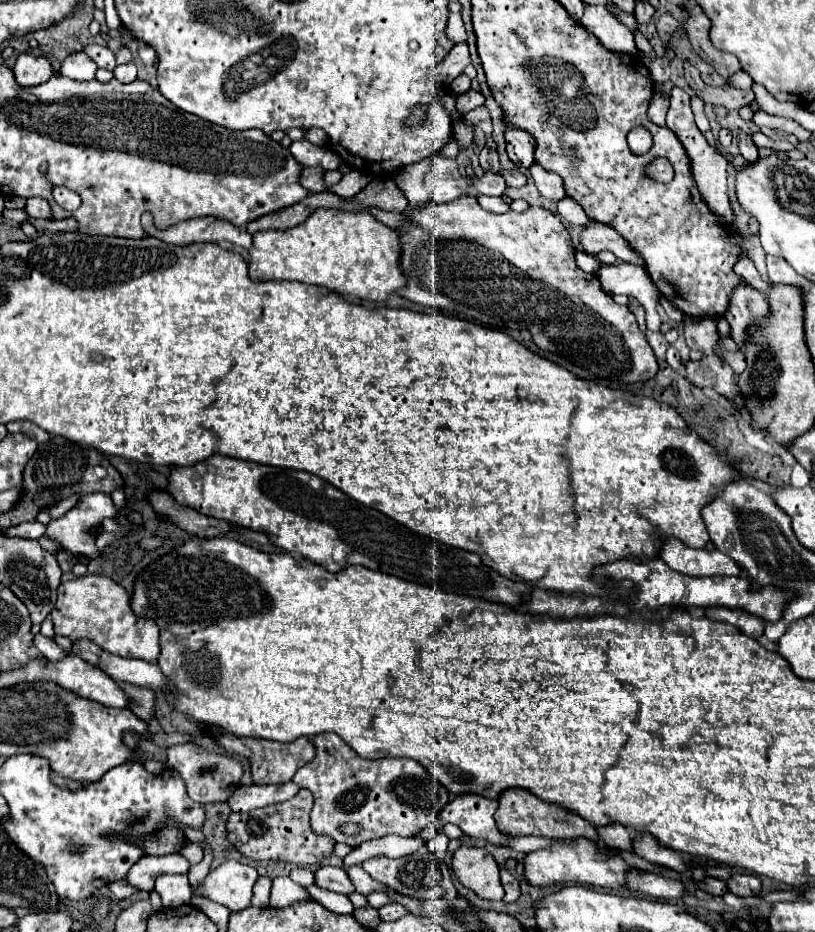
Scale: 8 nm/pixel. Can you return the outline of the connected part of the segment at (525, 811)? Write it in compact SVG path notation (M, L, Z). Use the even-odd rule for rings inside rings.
M509 788L499 796L499 810L495 812L495 822L501 832L511 836L545 836L545 838L559 838L559 840L571 840L575 836L585 836L591 840L599 840L595 828L581 820L579 814L569 812L567 808L561 808L559 804L549 804L537 796L533 796L525 788Z

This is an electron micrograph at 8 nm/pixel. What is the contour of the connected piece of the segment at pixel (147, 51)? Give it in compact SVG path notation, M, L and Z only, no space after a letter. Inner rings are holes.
M139 42L139 50L137 50L139 58L143 64L155 64L157 62L157 56L155 56L155 50L143 42Z

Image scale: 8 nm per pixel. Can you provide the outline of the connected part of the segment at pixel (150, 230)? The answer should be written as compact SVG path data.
M146 212L141 217L141 223L147 235L159 238L173 246L189 246L189 244L221 242L221 240L229 240L231 244L243 246L245 250L251 250L251 246L253 246L253 242L251 242L253 236L249 232L245 232L233 224L215 220L215 218L185 220L173 228L158 230L153 224L151 214Z

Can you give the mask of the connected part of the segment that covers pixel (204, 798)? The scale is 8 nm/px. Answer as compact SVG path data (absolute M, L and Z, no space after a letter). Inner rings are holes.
M175 744L167 748L167 768L179 772L181 780L185 780L189 798L205 804L205 802L225 802L239 786L239 778L243 774L243 766L231 758L231 756L223 756L223 754L213 754L207 752L195 744Z

